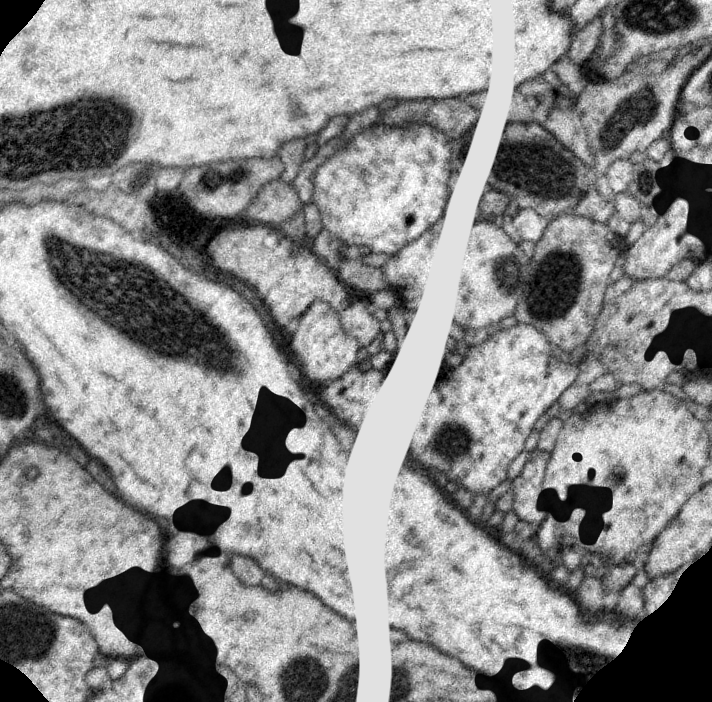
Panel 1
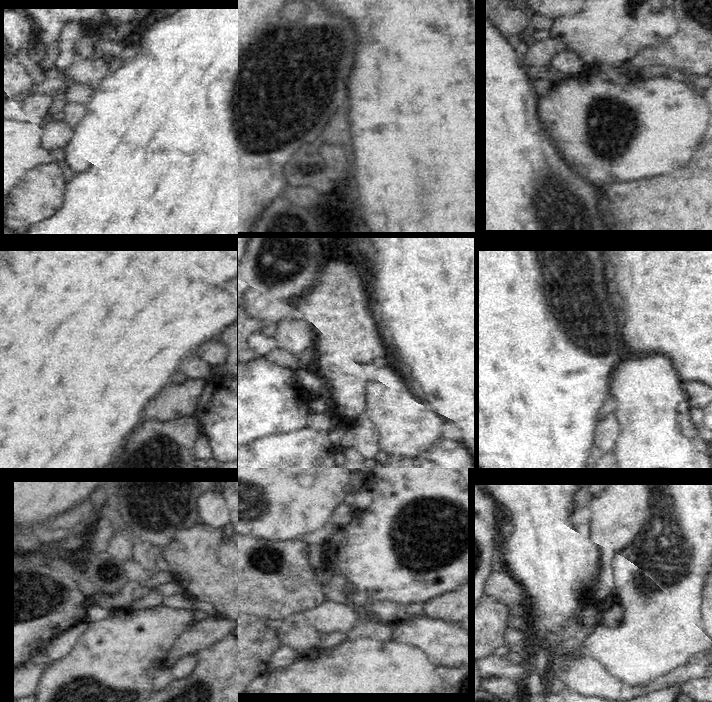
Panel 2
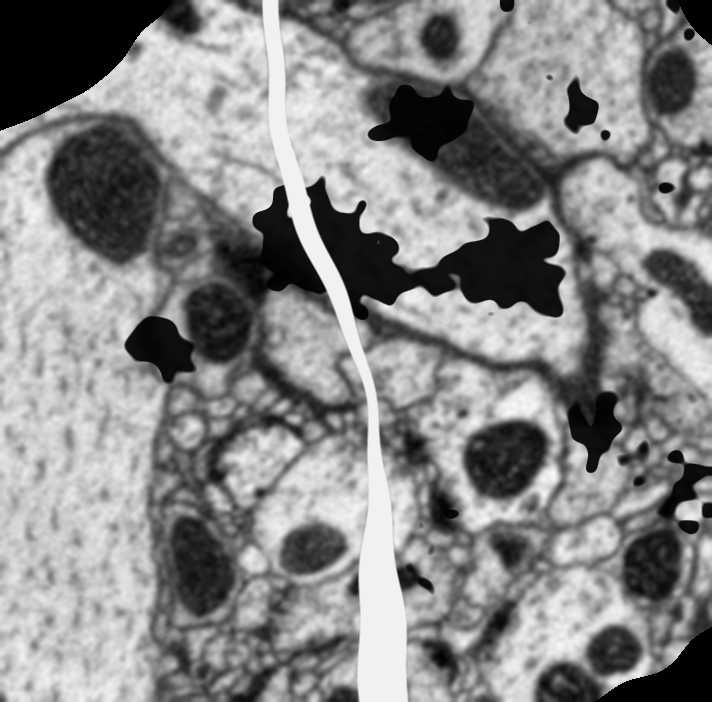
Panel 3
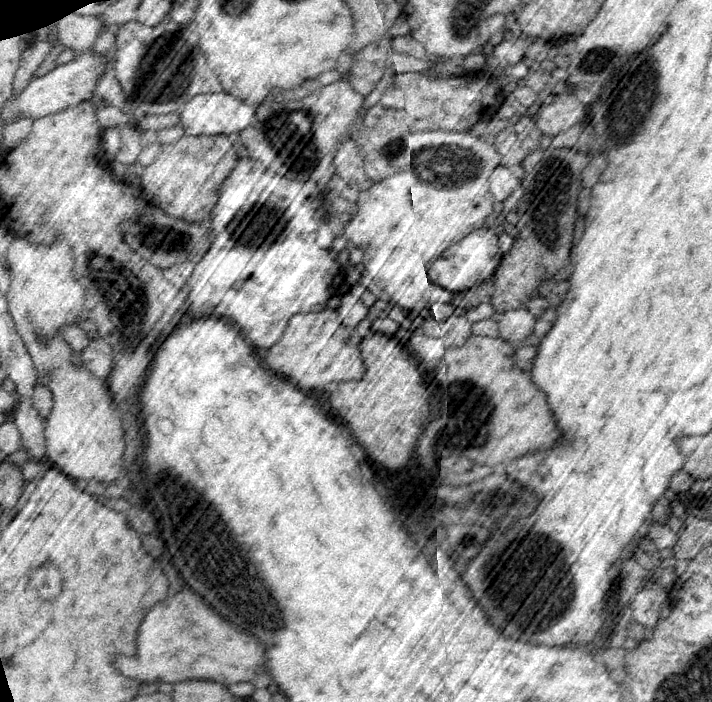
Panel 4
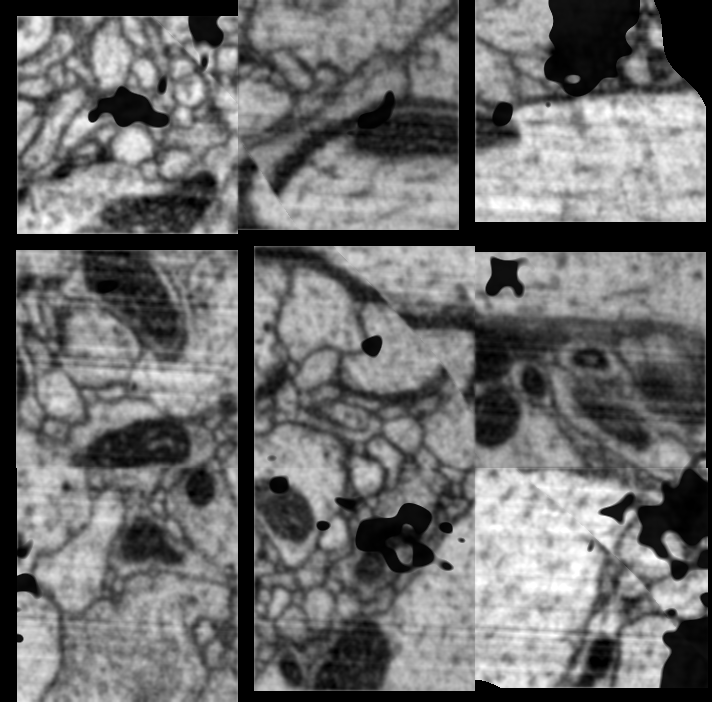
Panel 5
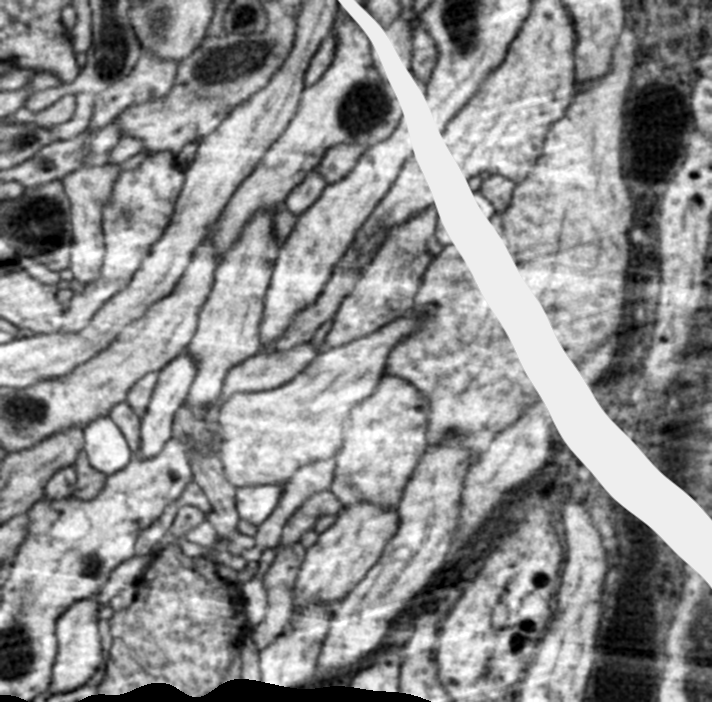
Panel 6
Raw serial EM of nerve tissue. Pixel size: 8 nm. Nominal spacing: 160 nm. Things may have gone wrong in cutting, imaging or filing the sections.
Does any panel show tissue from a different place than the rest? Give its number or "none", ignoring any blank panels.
6

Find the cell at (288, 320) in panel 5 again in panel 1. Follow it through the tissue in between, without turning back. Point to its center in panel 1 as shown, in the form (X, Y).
(328, 355)

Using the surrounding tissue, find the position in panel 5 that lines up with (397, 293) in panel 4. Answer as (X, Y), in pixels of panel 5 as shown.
(325, 428)

